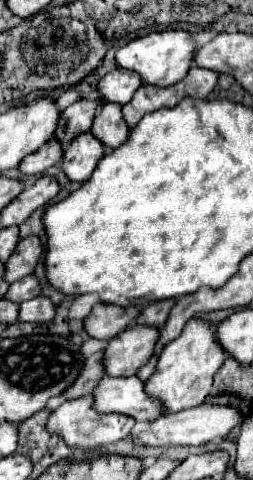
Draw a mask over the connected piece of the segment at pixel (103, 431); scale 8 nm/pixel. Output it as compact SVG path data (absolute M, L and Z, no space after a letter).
M84 395L84 397L78 397L78 399L66 401L48 419L50 433L62 437L72 447L86 447L86 449L126 439L130 435L132 427L134 427L134 419L130 419L128 415L122 415L122 413L98 415L98 411L94 409L94 395Z

